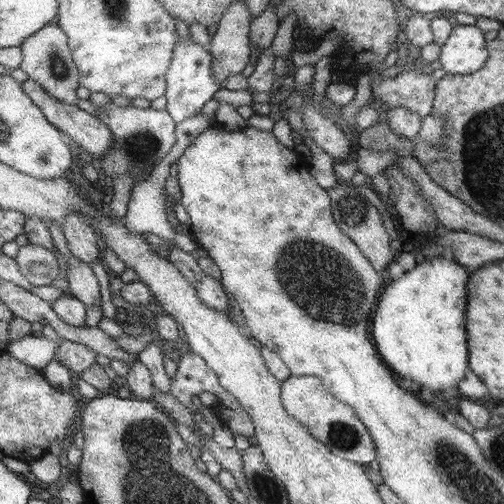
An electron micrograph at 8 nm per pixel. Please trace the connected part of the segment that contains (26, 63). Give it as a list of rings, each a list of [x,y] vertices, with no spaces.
[[[51,22],[32,34],[22,42],[22,62],[19,66],[28,75],[28,79],[36,82],[44,91],[49,92],[60,102],[76,105],[77,89],[80,84],[80,72],[77,70],[76,60],[73,58],[72,48],[69,46],[68,35],[60,26]]]

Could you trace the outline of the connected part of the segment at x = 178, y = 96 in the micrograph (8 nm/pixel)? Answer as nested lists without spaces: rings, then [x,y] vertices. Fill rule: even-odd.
[[[178,37],[174,45],[174,60],[170,61],[169,71],[165,78],[168,80],[168,89],[165,94],[166,110],[173,115],[177,123],[200,114],[204,104],[212,100],[212,96],[220,90],[220,84],[213,75],[213,55],[190,38]]]

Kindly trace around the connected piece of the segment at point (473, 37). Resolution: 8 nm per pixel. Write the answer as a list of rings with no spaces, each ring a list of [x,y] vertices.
[[[458,25],[453,28],[446,43],[441,46],[441,70],[452,75],[470,75],[489,60],[489,49],[484,32],[476,25]]]

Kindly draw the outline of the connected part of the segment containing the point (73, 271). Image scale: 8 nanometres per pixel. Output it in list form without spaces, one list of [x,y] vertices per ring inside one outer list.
[[[70,253],[70,259],[67,262],[66,278],[68,278],[70,296],[80,300],[87,307],[90,305],[102,306],[98,278],[88,263],[82,262],[72,253]]]

